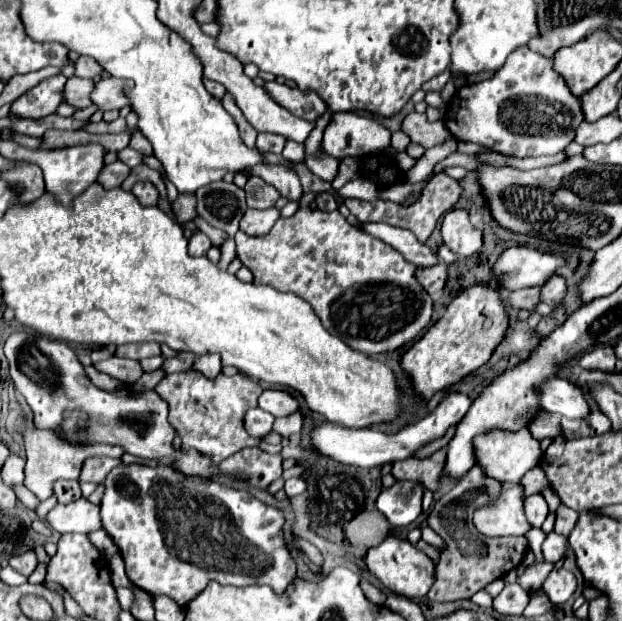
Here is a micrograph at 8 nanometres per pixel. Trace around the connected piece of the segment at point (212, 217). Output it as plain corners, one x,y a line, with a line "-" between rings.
214,181
196,193
196,211
212,227
224,229
228,235
238,231
238,223
246,213
246,193
234,183

